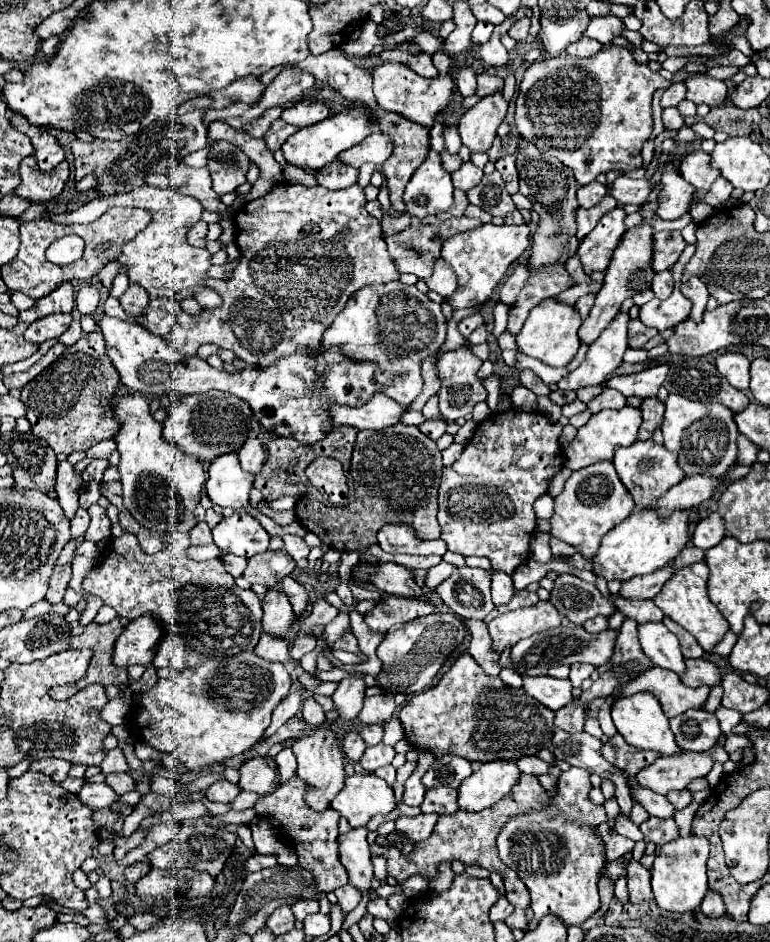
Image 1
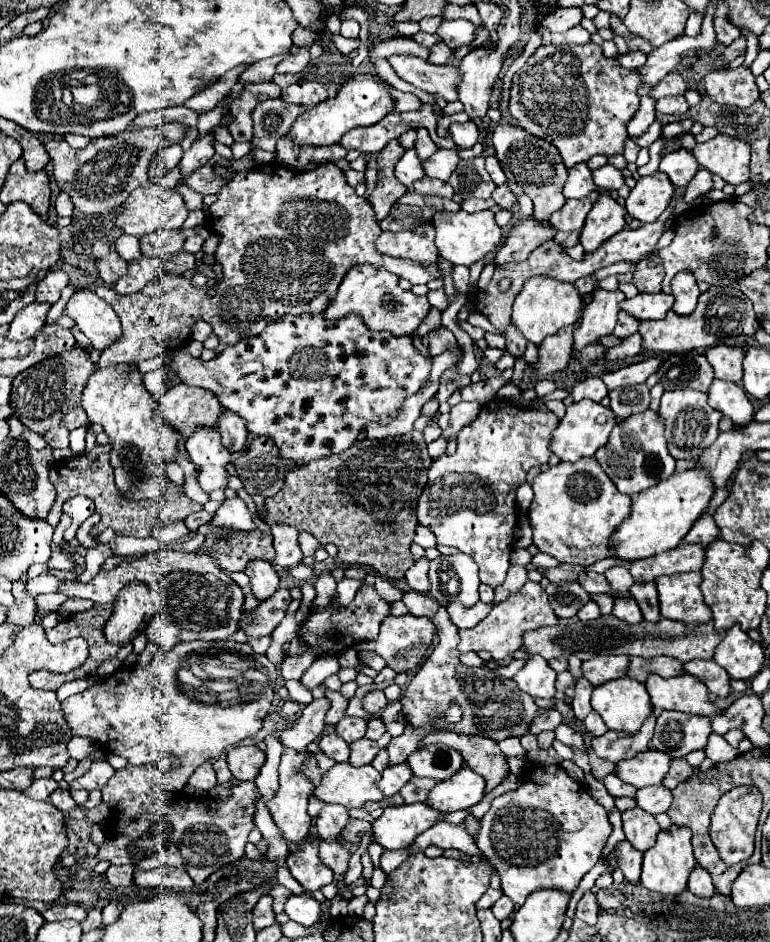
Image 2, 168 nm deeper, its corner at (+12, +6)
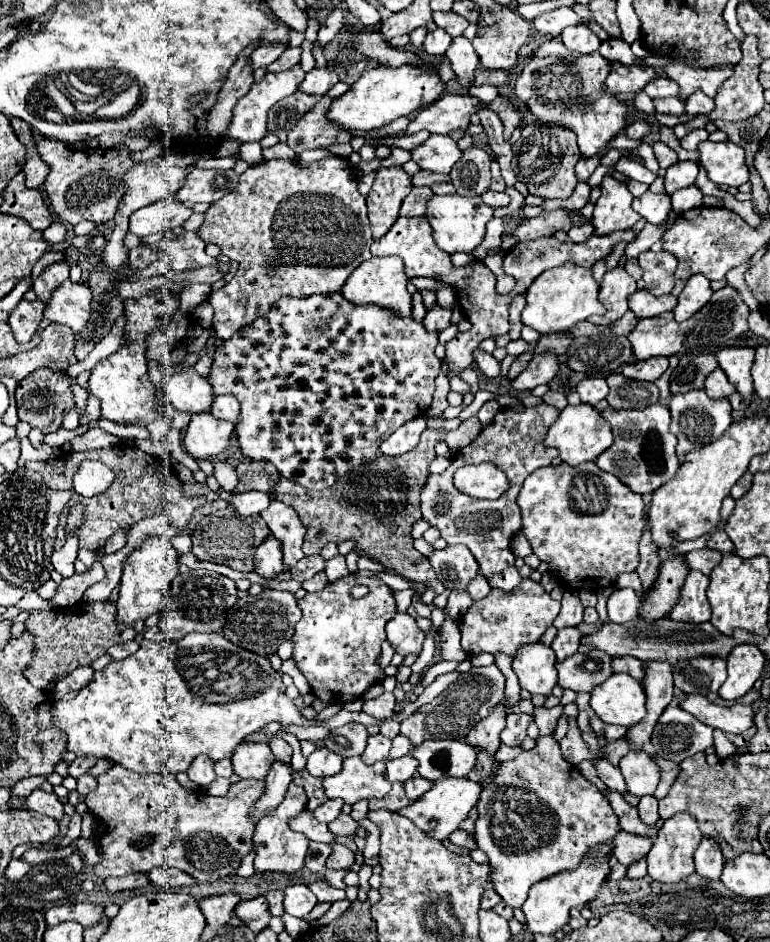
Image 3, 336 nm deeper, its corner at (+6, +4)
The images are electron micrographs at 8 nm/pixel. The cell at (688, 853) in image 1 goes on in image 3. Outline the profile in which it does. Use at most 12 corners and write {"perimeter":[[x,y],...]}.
{"perimeter":[[675,813],[647,853],[647,871],[677,883],[695,871],[701,831],[689,813]]}

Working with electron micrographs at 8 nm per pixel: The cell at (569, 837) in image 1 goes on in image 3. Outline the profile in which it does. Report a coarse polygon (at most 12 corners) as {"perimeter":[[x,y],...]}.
{"perimeter":[[539,737],[495,761],[477,847],[511,907],[619,831]]}

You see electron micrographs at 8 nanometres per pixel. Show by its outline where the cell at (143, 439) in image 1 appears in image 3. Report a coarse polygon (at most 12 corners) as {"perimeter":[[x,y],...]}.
{"perimeter":[[169,291],[125,303],[125,345],[89,377],[105,419],[159,417],[145,339],[179,299]]}

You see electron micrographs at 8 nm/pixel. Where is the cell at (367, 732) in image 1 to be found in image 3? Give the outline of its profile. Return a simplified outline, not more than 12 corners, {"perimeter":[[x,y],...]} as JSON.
{"perimeter":[[359,723],[331,729],[323,745],[343,759],[361,755],[367,729]]}

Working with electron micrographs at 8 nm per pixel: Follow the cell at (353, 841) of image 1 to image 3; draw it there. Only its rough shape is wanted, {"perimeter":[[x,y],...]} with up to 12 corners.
{"perimeter":[[327,799],[313,815],[329,823],[341,813],[341,799]]}

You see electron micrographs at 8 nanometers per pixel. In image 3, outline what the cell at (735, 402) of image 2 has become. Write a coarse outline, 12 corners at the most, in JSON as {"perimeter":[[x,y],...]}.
{"perimeter":[[717,367],[705,379],[705,393],[721,399],[735,393]]}

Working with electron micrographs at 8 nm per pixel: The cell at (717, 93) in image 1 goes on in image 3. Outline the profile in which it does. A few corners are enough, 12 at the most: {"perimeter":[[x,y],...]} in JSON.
{"perimeter":[[655,77],[643,91],[651,99],[677,97],[679,85]]}

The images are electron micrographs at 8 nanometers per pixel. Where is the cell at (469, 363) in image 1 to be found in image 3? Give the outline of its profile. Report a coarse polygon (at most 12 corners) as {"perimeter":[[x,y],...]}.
{"perimeter":[[427,309],[423,325],[431,331],[447,329],[451,309]]}

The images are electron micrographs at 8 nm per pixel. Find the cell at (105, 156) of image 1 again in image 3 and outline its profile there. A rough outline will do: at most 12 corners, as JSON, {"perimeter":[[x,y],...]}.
{"perimeter":[[35,139],[55,215],[113,219],[125,149],[73,149]]}

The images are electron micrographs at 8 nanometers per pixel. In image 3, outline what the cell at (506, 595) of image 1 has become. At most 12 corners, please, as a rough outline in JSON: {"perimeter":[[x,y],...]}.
{"perimeter":[[477,575],[467,585],[471,599],[483,599],[491,591],[487,579]]}

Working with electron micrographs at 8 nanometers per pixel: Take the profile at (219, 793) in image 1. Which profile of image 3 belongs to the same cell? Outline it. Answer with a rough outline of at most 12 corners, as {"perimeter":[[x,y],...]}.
{"perimeter":[[197,755],[187,775],[199,787],[207,787],[217,777],[213,761]]}

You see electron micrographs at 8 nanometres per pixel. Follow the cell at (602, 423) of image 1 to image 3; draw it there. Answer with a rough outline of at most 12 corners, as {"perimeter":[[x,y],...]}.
{"perimeter":[[567,405],[543,441],[569,465],[613,443],[591,405]]}

